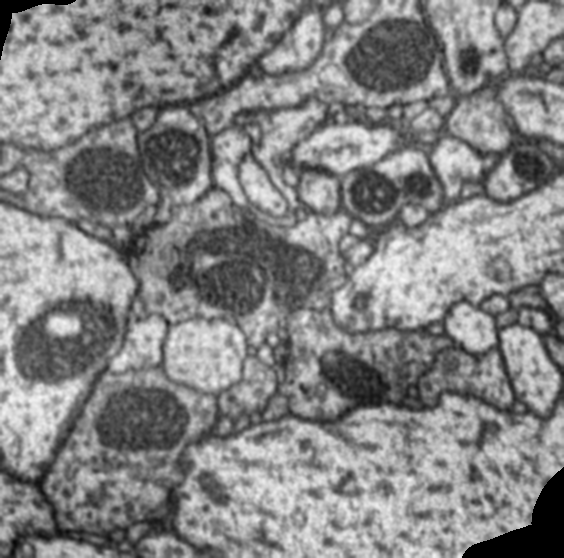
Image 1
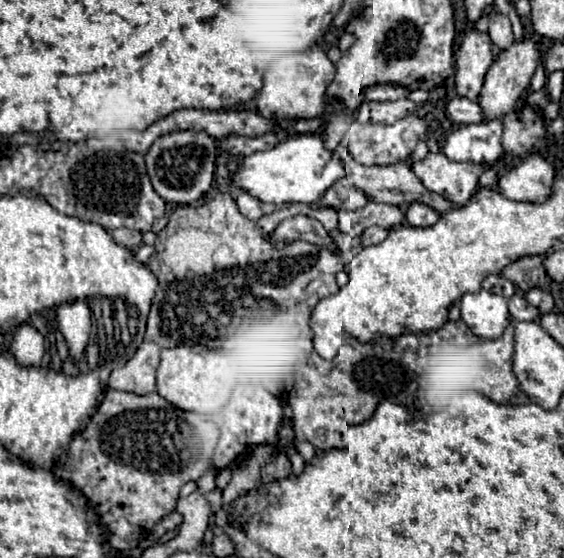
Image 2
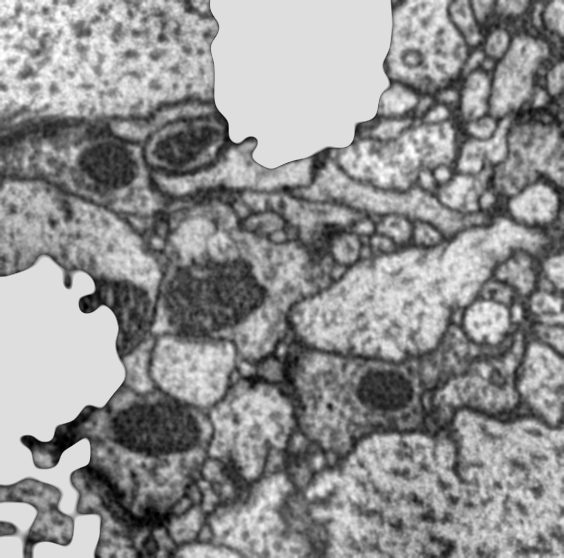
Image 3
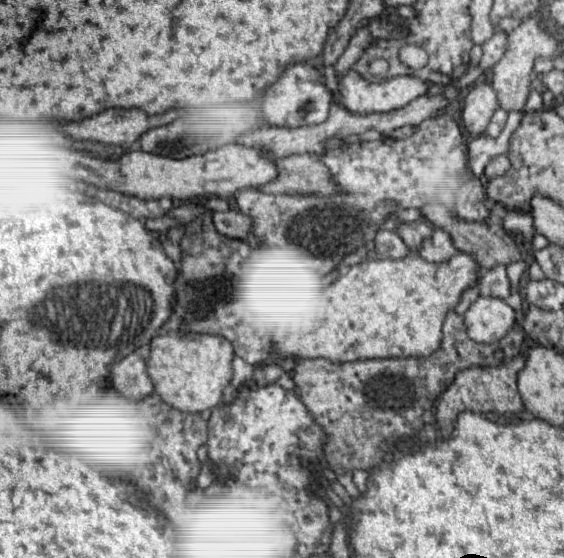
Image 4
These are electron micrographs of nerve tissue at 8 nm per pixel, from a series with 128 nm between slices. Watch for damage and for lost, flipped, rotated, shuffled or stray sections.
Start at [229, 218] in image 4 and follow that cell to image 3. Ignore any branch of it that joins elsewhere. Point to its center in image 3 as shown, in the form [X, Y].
[264, 224]

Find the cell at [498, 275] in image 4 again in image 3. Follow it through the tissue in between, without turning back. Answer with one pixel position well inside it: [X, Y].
[495, 291]

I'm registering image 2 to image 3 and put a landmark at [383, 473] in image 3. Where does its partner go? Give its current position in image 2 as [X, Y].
[384, 461]

